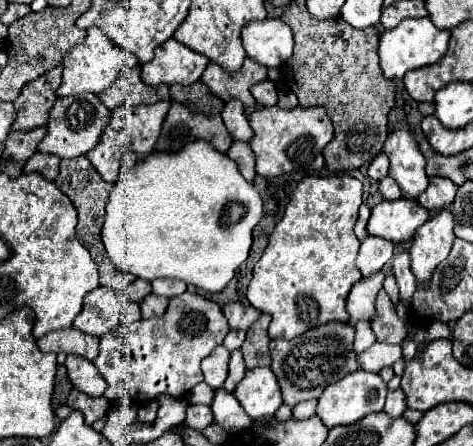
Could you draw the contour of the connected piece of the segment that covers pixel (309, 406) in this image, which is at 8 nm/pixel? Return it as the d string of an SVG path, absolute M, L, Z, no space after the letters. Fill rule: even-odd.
M315 399L297 403L297 405L293 407L293 417L295 417L295 419L307 419L307 417L315 415L315 405L317 405L317 401L315 401Z

